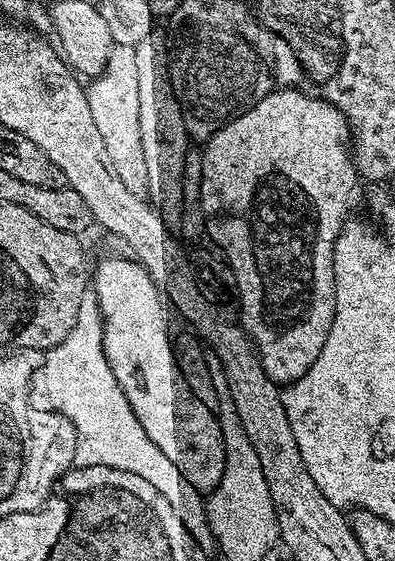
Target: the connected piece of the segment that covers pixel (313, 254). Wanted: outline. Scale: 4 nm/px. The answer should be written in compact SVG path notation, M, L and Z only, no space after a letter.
M275 88L268 96L264 96L264 100L260 100L251 110L245 110L243 114L234 118L227 126L220 128L216 133L208 139L202 150L202 183L200 184L200 200L202 201L202 217L206 219L206 230L212 236L215 247L224 255L226 263L232 268L232 272L236 276L236 284L238 285L238 302L242 306L242 318L240 317L240 325L246 331L251 342L254 343L254 349L258 352L258 359L262 362L264 372L270 379L279 384L289 384L300 380L300 376L304 376L304 372L308 372L308 368L312 368L312 364L316 364L316 356L320 356L320 352L324 348L324 340L328 340L328 332L332 328L332 320L334 319L334 309L336 308L336 288L334 287L334 245L338 239L338 233L342 231L346 218L358 206L358 201L363 201L364 190L362 194L363 179L360 177L357 168L354 167L354 160L351 150L352 139L350 137L350 125L346 123L346 117L339 112L332 104L328 104L322 98L313 98L307 94L301 94L299 90L293 88Z

